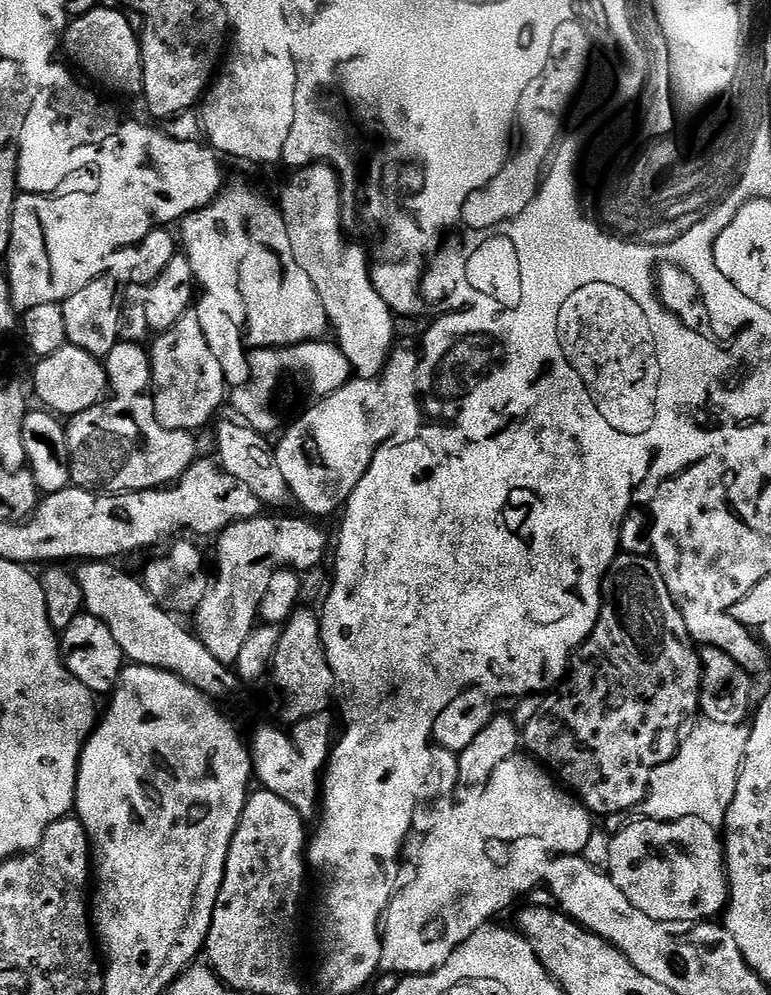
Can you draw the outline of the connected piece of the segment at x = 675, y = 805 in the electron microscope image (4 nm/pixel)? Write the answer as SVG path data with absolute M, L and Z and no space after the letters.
M701 719L692 733L680 743L676 755L652 771L648 795L642 805L643 815L649 820L681 820L693 816L715 825L736 793L748 734L749 729L744 724L722 725Z

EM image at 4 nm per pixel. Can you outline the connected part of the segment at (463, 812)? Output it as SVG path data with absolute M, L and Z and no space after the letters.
M520 759L502 762L479 789L476 795L480 796L469 804L458 805L449 816L442 817L425 838L412 881L393 895L382 917L381 973L393 972L396 978L403 978L437 972L457 955L459 944L467 945L519 896L534 891L539 884L541 887L556 857L583 853L594 831L593 813L579 803L573 793L561 787L535 759Z

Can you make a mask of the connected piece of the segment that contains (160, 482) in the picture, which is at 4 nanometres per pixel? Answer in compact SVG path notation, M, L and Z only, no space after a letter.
M148 394L135 396L134 398L118 398L117 396L112 396L111 398L105 399L103 402L96 404L90 410L80 412L77 416L71 417L71 419L67 421L66 431L68 433L68 459L72 466L73 477L80 478L80 476L84 476L84 480L82 480L83 487L89 490L95 490L101 494L141 492L147 488L163 488L171 485L173 482L179 481L181 477L187 473L184 471L186 471L187 468L196 460L197 437L191 432L183 432L182 430L166 430L166 426L162 426L162 424L158 422L158 418L154 414L152 397Z

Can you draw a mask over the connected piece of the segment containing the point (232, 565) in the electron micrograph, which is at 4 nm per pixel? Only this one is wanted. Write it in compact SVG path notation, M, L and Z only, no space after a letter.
M261 514L249 520L234 522L219 533L216 540L218 542L216 580L214 576L208 591L204 593L202 602L194 609L194 617L196 616L194 633L219 662L229 666L235 665L246 638L250 638L253 628L257 627L262 597L266 595L266 586L279 568L287 566L293 570L305 570L304 568L316 568L323 562L324 551L327 548L329 551L330 548L330 540L328 544L327 534L316 525L319 523L308 518L303 519L287 520L284 516L276 516L271 520L267 514Z

